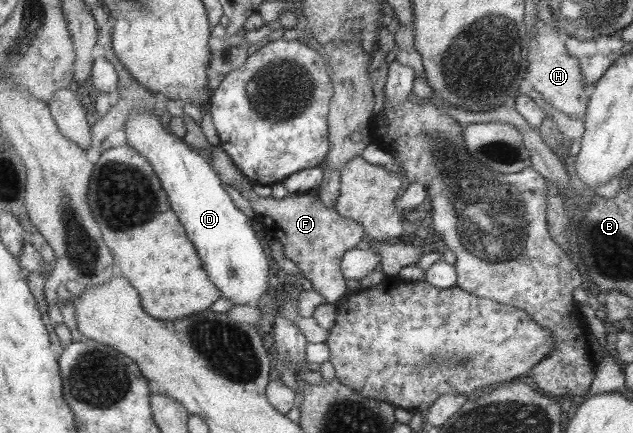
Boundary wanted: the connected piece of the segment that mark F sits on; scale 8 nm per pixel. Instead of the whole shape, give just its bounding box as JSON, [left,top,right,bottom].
[208,145,363,304]

